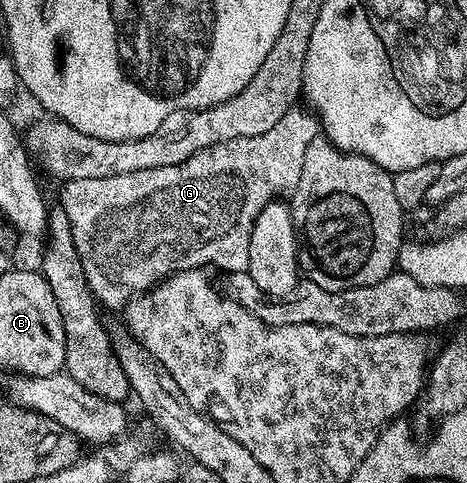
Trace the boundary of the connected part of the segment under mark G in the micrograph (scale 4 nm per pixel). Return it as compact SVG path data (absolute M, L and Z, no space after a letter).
M293 108L289 112L285 112L285 116L281 116L281 120L277 124L273 124L273 128L269 128L269 132L261 132L261 136L241 136L237 140L225 140L225 144L213 144L209 148L201 148L201 152L193 152L193 156L189 156L189 160L185 160L181 164L173 164L169 168L145 168L145 172L125 172L125 176L105 176L105 180L73 180L72 182L63 182L61 186L63 191L59 194L57 206L58 209L65 212L65 216L69 216L69 228L73 228L73 244L81 256L81 268L85 268L87 283L95 294L95 301L99 303L100 307L107 309L108 306L111 310L122 311L136 294L148 293L154 286L158 286L159 283L164 282L164 280L171 277L172 274L179 274L183 270L202 270L204 268L212 268L211 266L216 266L217 269L223 270L222 272L226 272L227 274L236 274L242 270L247 270L249 268L249 236L253 236L253 224L257 220L257 216L270 202L282 199L294 191L297 180L301 180L301 167L303 161L305 161L305 148L309 148L309 144L313 144L313 140L321 130L321 123L318 117L316 117L310 109L299 109L300 108Z

